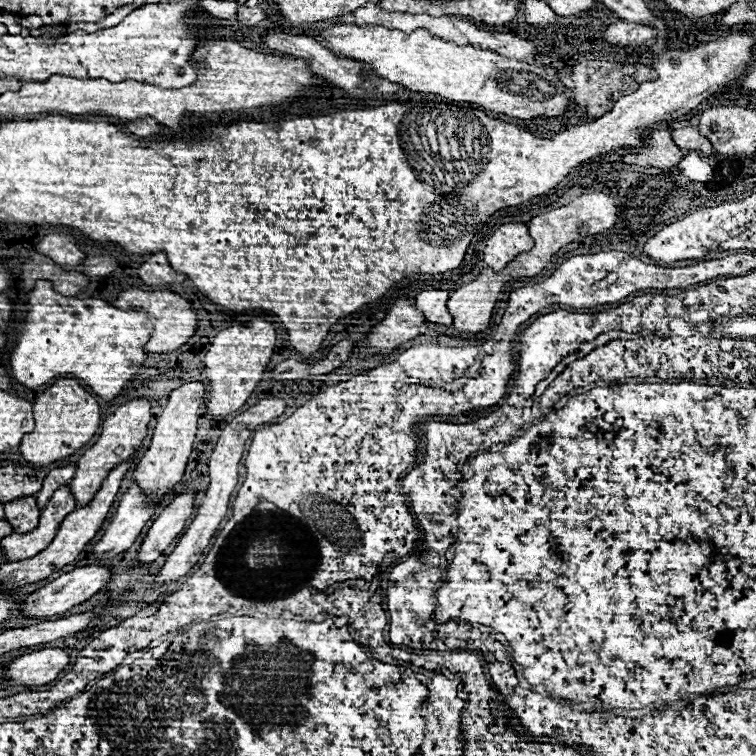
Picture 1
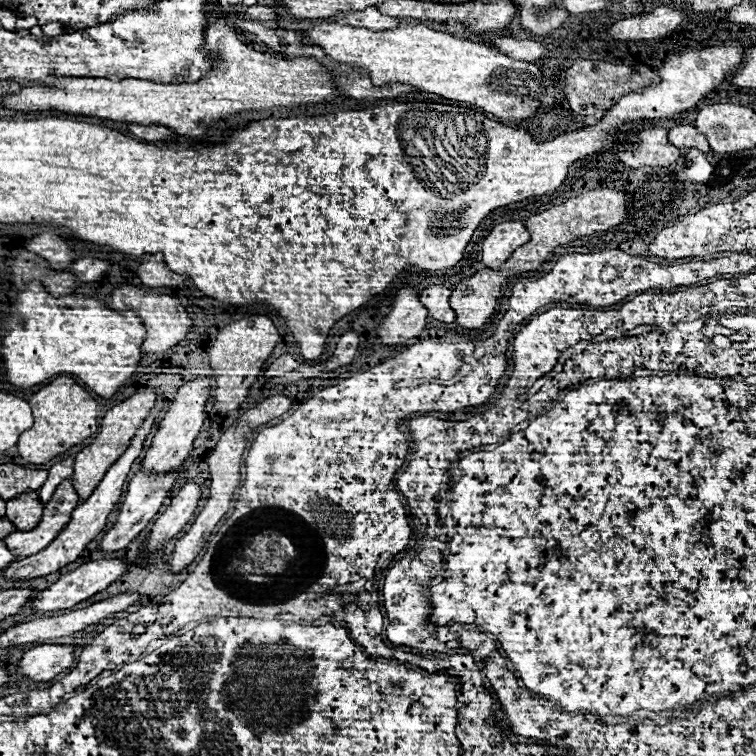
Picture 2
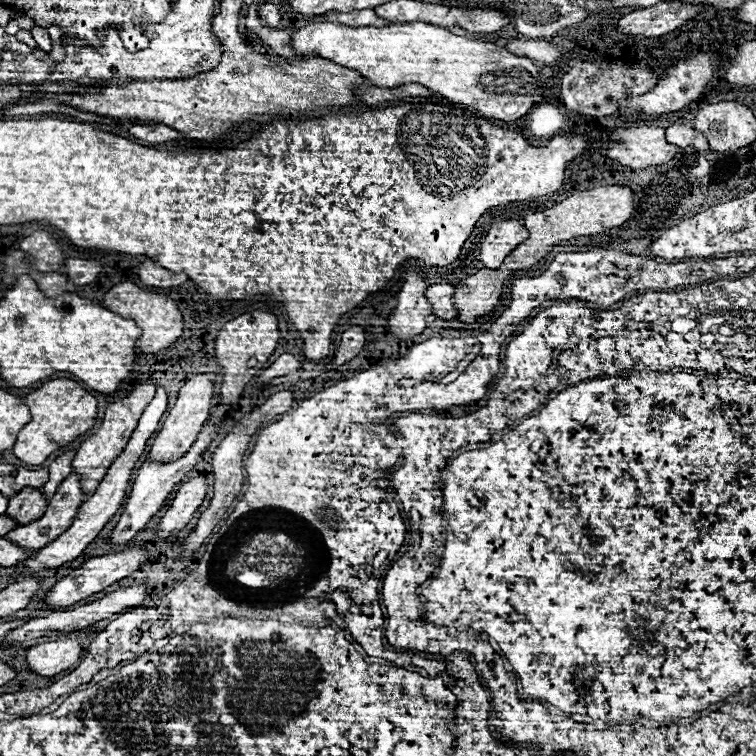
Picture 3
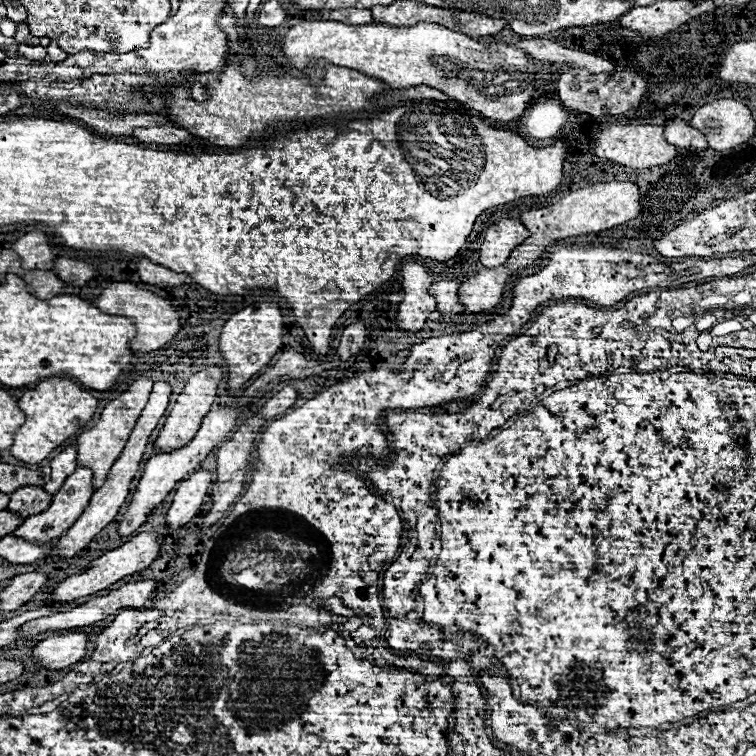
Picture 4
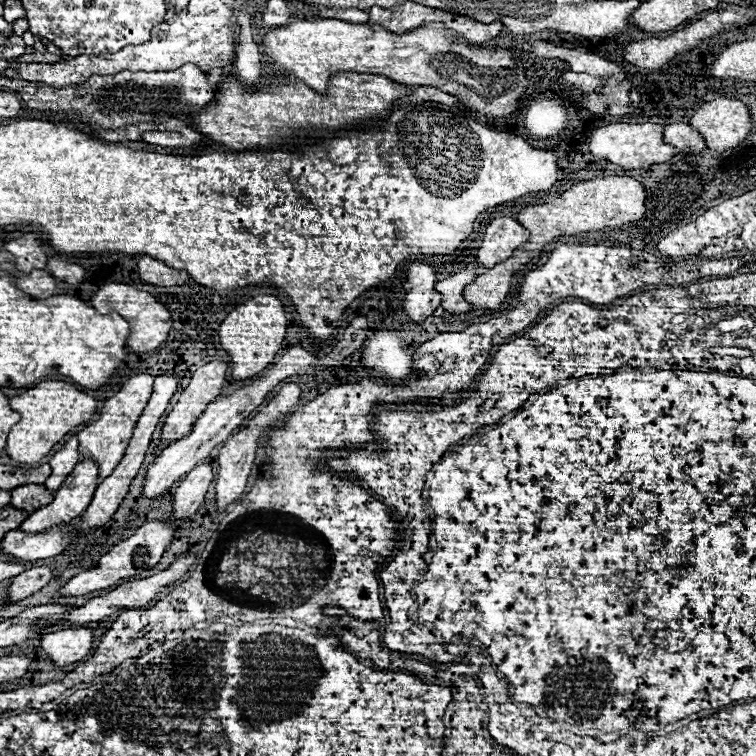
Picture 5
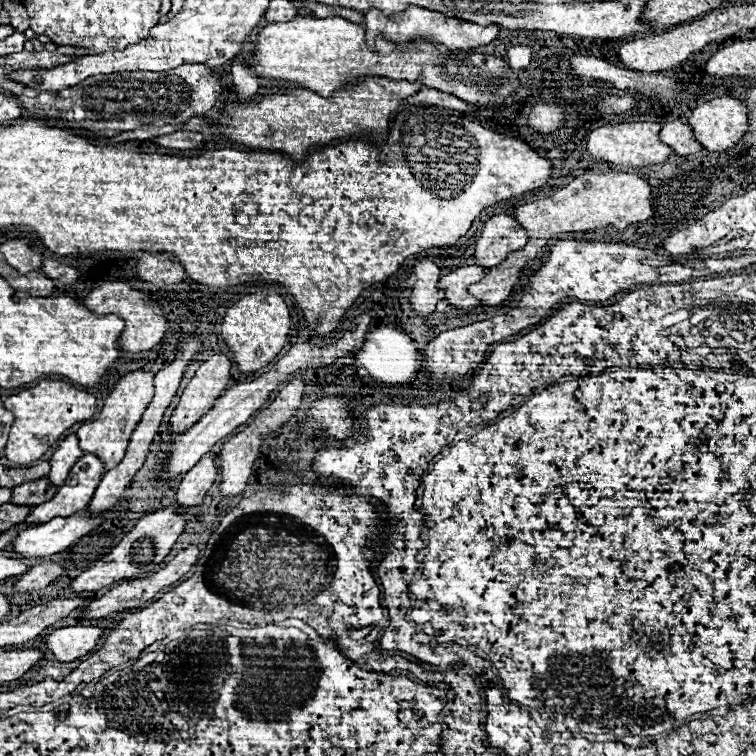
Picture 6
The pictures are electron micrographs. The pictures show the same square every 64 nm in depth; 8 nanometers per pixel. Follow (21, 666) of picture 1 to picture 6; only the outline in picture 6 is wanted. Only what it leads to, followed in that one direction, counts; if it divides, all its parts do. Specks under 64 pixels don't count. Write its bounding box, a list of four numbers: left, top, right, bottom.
[44,626,102,662]

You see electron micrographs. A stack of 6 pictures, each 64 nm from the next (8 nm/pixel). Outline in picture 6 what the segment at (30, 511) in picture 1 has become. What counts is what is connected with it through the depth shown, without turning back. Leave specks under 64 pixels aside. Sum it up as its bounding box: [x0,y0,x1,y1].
[12,478,58,504]

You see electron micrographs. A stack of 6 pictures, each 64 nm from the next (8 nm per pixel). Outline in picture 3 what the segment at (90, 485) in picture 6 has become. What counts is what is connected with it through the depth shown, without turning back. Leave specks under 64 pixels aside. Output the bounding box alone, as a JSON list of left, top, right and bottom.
[6,474,86,550]

